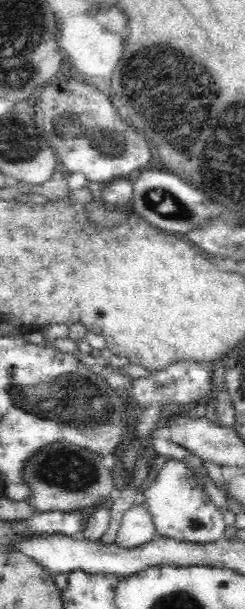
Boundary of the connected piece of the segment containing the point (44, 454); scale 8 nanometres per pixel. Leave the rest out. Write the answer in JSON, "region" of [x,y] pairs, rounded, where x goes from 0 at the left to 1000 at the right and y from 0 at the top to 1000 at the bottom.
{"region":[[[245,724],[171,736],[147,749],[114,754],[98,764],[98,785],[135,800],[135,814],[102,826],[151,844],[380,837],[441,829],[478,810],[457,777],[416,762],[416,750]]]}

